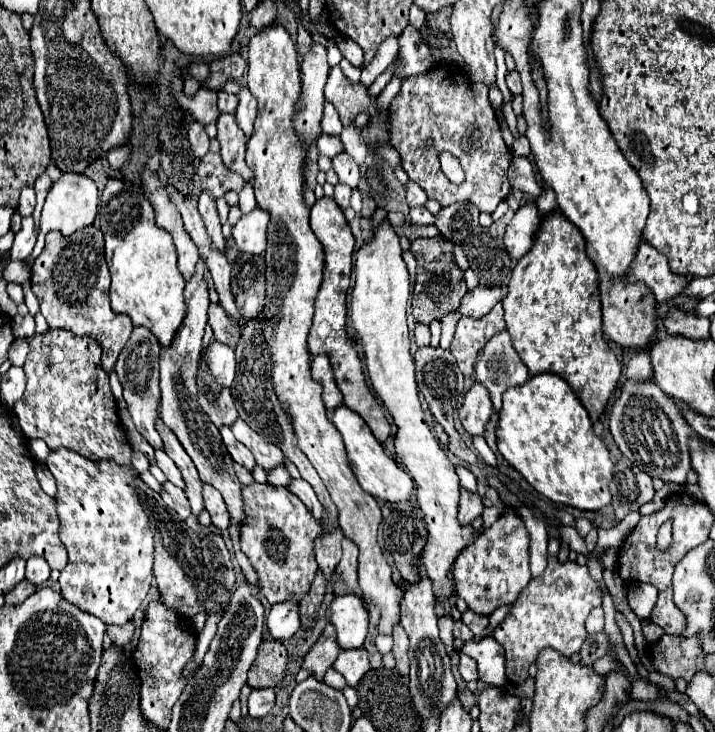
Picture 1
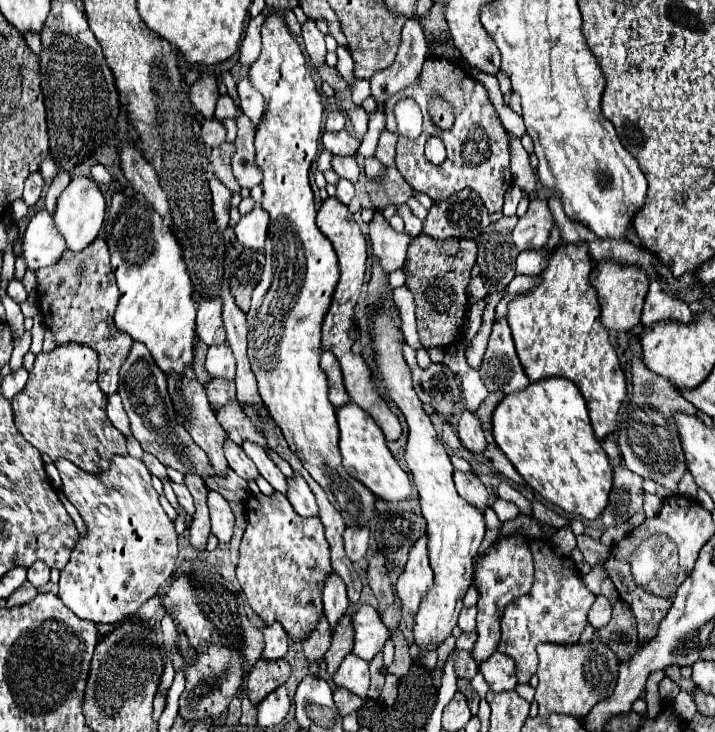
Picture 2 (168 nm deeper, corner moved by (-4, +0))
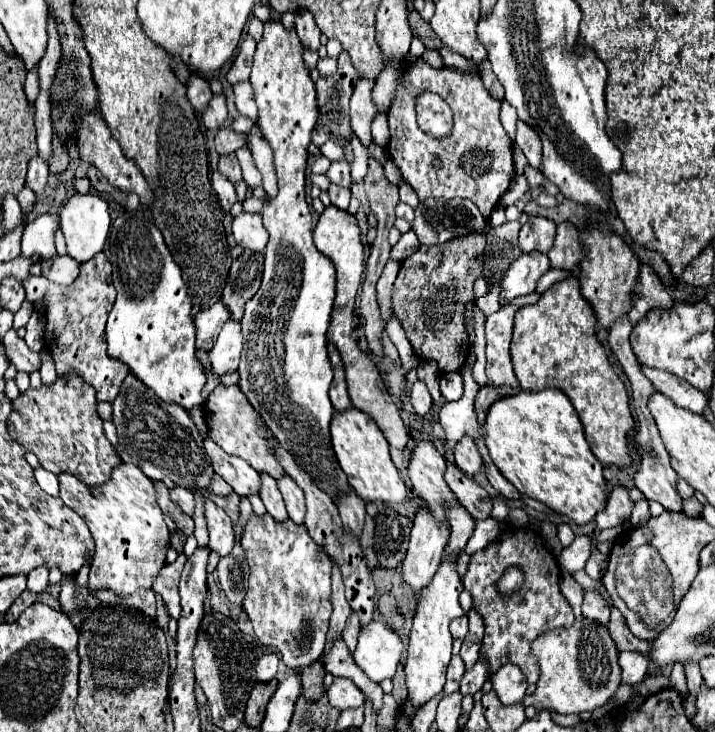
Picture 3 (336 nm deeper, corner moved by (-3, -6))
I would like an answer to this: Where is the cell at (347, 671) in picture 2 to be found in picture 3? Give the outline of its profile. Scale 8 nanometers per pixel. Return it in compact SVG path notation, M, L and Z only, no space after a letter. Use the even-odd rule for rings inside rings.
M339 677L331 683L331 687L327 689L327 697L329 697L331 707L335 707L339 711L359 707L365 703L365 697L355 687L355 683L351 683L349 679L343 679L343 677Z

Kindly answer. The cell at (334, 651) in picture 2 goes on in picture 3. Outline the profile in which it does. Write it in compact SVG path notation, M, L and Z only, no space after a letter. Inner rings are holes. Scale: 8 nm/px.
M351 613L351 615L349 615L349 619L347 619L347 625L345 625L345 631L343 631L343 641L347 643L347 647L349 647L349 651L351 651L351 653L355 651L359 631L361 631L359 617L357 617L355 613Z

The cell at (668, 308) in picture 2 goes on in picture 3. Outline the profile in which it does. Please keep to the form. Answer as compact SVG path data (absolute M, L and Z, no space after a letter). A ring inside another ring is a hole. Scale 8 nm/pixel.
M647 263L641 265L639 283L635 285L631 299L633 299L631 311L627 311L627 319L631 321L631 325L635 325L639 319L643 319L647 315L647 311L653 307L663 307L663 309L673 307L673 299L665 291L665 287L659 281L659 277L655 275L653 267Z

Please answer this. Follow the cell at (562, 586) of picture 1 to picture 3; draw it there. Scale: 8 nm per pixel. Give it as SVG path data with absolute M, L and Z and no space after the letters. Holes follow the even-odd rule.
M503 527L501 535L489 543L485 549L477 551L469 559L467 573L463 577L463 587L471 593L472 607L483 617L485 637L481 641L479 659L489 663L489 675L507 663L515 663L521 667L529 683L537 683L539 665L535 655L531 653L533 639L555 627L571 627L575 617L559 591L559 565L553 553L545 547L541 537L533 531L533 527ZM509 567L519 567L525 575L521 589L513 595L503 595L497 589L501 573Z

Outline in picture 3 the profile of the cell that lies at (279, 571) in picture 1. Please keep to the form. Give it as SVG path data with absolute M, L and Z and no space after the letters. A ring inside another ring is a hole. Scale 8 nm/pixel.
M271 515L251 517L241 545L249 563L249 591L245 595L245 611L251 619L253 631L261 645L277 651L279 659L291 669L303 669L319 659L325 647L325 633L329 629L331 617L331 561L321 547L313 543L303 525L293 523L291 519L285 523L277 523Z

